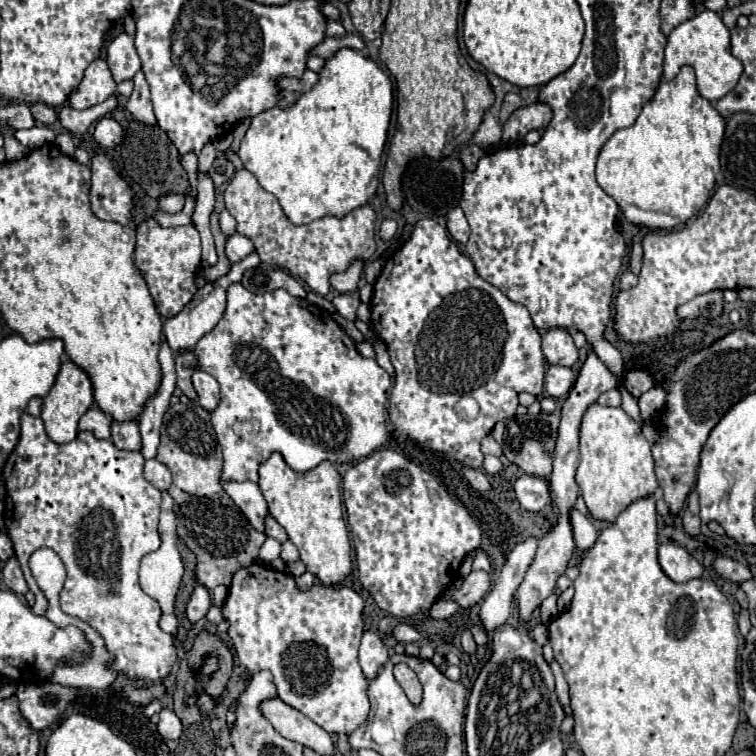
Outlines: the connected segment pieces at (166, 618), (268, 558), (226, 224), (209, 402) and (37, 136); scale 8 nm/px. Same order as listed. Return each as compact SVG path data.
M161 614L161 620L159 620L159 628L163 630L163 632L177 632L177 618L175 618L175 614Z
M267 538L261 546L261 552L259 552L259 564L263 566L271 566L271 562L281 554L281 544L273 538Z
M223 210L219 216L221 216L221 232L223 232L225 236L235 234L235 218L233 218L227 210Z
M195 370L193 386L197 390L199 404L207 412L213 412L217 408L217 404L219 404L219 384L217 384L217 380L211 374L203 372L203 370Z
M39 125L35 128L16 130L14 136L27 148L39 148L45 144L52 144L56 137L51 129Z

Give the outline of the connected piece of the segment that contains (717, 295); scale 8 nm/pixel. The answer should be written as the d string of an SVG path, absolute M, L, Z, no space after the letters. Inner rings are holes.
M713 290L707 294L701 294L687 304L679 306L677 314L679 318L719 318L723 314L723 290Z

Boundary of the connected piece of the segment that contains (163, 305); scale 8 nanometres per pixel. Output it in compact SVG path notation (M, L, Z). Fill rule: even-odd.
M153 216L136 228L135 264L141 270L149 292L163 318L177 316L197 292L197 272L201 268L201 240L194 225L161 227Z

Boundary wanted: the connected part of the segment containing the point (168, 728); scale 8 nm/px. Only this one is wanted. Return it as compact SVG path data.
M161 710L159 712L159 724L157 724L157 730L159 734L166 740L179 740L181 732L183 732L183 724L181 724L181 718L173 712L173 710Z

